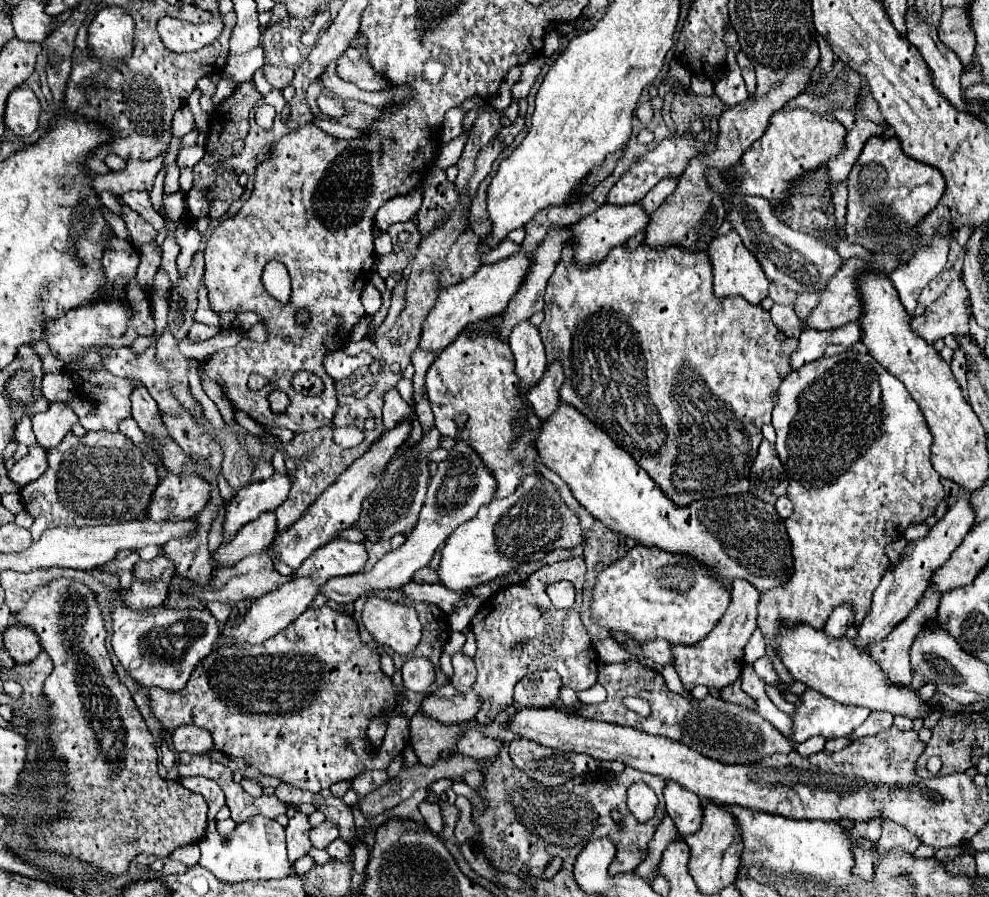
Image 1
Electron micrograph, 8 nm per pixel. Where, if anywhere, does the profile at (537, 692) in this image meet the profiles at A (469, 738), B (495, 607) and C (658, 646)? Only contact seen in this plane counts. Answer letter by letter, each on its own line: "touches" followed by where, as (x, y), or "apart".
A: apart
B: touches (536, 671)
C: apart

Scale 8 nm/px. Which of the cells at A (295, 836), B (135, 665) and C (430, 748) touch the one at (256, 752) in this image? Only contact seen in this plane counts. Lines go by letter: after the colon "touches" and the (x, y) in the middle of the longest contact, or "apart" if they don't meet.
A: apart
B: touches (189, 676)
C: touches (408, 731)

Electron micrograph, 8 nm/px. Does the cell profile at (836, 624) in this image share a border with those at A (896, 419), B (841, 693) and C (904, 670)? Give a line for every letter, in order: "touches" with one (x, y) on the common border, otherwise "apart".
A: touches (836, 607)
B: touches (832, 635)
C: apart

